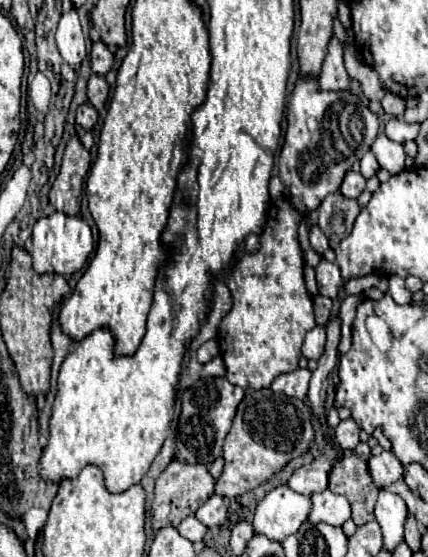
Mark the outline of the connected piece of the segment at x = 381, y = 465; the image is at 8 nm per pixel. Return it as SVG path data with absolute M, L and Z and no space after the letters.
M382 451L376 457L368 459L368 471L372 475L372 481L376 483L378 489L392 485L394 481L402 479L404 467L402 463L392 455L392 451Z

